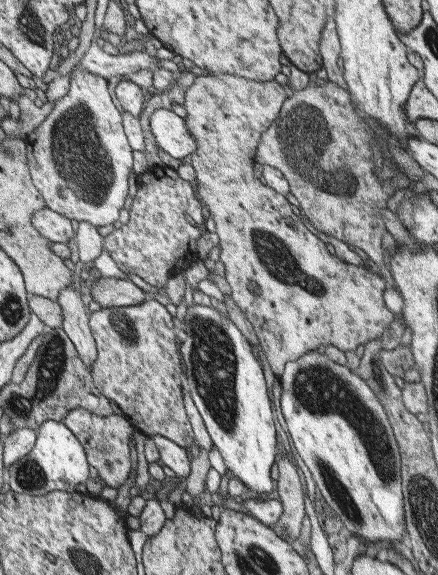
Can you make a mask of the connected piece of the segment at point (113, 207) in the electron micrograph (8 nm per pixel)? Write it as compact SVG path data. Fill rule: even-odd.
M76 68L70 75L69 92L55 102L52 113L46 121L36 129L36 132L27 135L25 144L30 145L30 171L37 181L38 189L47 201L47 207L69 217L77 222L87 221L92 225L104 227L104 225L118 226L123 221L124 207L130 196L130 173L134 167L134 148L128 141L123 122L123 111L118 103L112 99L112 92L105 77L96 75L84 68ZM60 123L82 123L82 125L94 125L96 127L96 157L98 157L98 173L104 187L108 187L108 197L102 201L86 201L80 199L74 189L70 189L70 183L64 179L59 170L59 163L54 153L54 142L58 125Z

